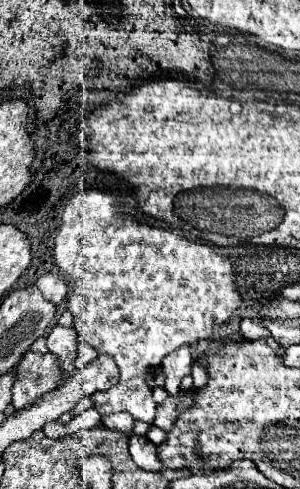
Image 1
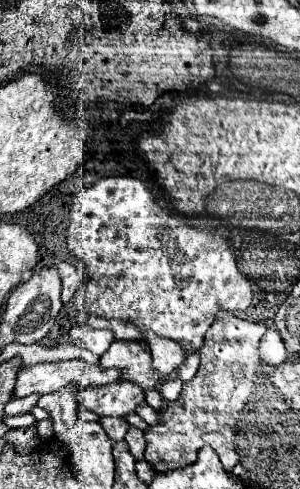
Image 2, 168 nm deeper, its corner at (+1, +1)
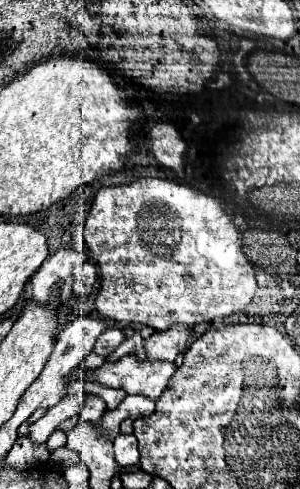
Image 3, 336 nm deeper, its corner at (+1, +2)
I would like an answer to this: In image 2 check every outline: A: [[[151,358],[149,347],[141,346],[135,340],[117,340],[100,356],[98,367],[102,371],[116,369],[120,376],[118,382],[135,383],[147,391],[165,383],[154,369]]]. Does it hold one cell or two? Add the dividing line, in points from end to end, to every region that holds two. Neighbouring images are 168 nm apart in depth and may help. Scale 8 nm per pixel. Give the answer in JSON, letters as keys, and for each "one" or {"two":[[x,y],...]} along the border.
{"A":"one"}

